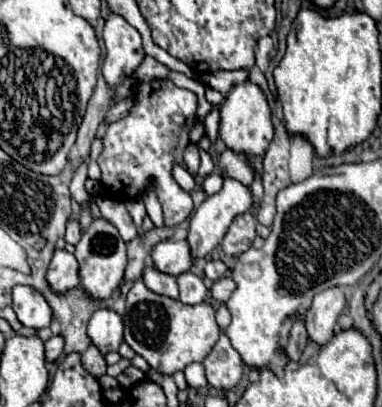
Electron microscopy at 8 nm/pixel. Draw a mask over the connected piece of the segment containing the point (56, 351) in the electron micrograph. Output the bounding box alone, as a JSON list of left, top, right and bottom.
[45,335,63,361]

